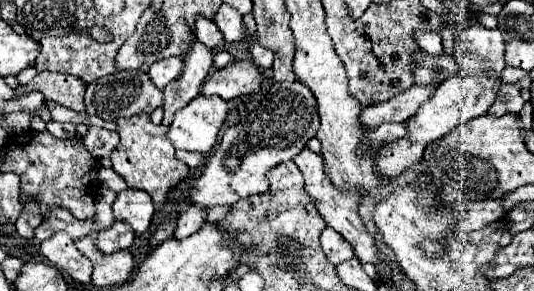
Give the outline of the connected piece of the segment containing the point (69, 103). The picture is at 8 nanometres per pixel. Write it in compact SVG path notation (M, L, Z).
M42 71L30 83L20 85L16 89L18 95L26 95L30 91L42 91L48 101L56 101L74 111L84 111L86 83L78 81L78 77L54 71Z

